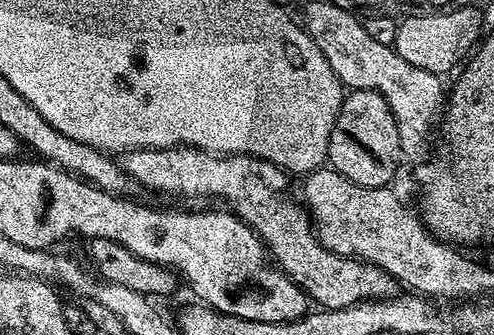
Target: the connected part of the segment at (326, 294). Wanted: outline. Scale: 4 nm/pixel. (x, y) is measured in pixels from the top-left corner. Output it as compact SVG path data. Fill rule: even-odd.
M142 147L136 151L128 151L122 156L121 168L126 173L128 180L132 184L140 183L147 191L156 191L159 195L184 195L187 199L220 199L220 204L226 205L232 215L236 215L241 221L245 221L245 225L249 225L252 229L257 232L261 237L261 241L267 246L267 250L274 262L278 266L283 268L283 271L289 278L291 278L299 287L302 287L304 291L307 292L308 296L312 300L315 299L319 302L318 306L323 309L330 309L336 311L342 307L352 307L355 303L365 303L368 301L376 300L388 300L396 294L397 280L394 276L380 269L377 265L373 263L365 263L362 259L356 259L354 257L348 257L346 255L338 255L333 253L329 249L325 249L325 245L321 245L321 241L315 236L313 230L313 224L311 222L310 214L306 207L303 206L302 202L298 198L291 199L291 195L287 192L287 179L289 179L288 172L284 171L283 168L273 165L267 159L258 159L252 155L216 155L209 151L202 151L196 147L166 147L165 149L153 149L152 147Z

